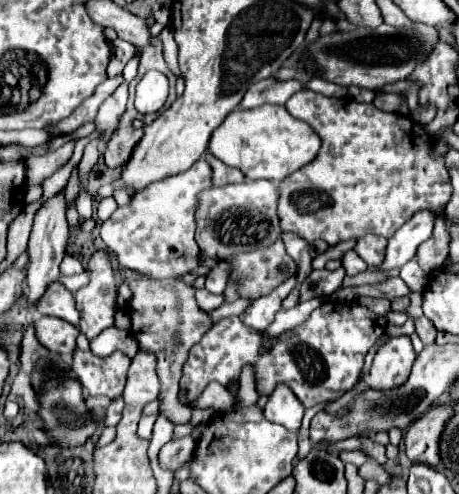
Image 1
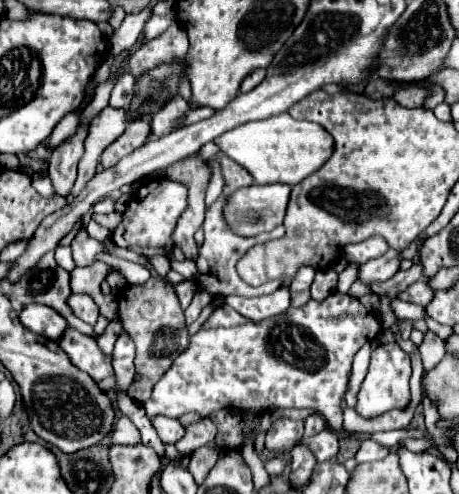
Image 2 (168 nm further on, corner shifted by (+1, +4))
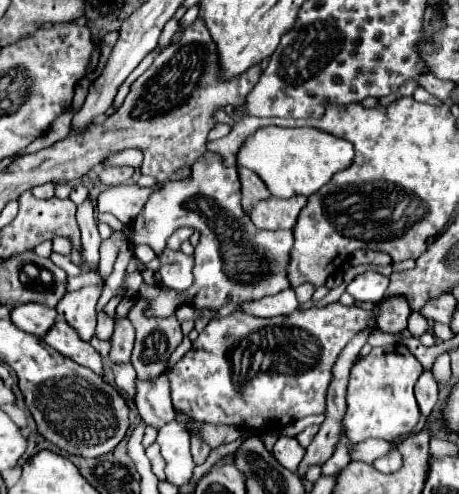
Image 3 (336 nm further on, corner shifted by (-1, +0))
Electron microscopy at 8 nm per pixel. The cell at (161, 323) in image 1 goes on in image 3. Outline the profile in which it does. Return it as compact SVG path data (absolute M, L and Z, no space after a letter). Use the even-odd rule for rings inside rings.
M137 297L135 305L129 311L129 321L135 327L137 339L135 339L135 349L133 349L133 357L131 357L131 365L137 371L137 379L141 381L153 381L155 377L159 377L161 373L165 373L167 369L167 361L171 357L171 353L177 349L177 345L183 339L183 331L181 331L181 323L177 319L177 315L169 315L169 317L147 317L145 309L149 307L149 301L145 297Z

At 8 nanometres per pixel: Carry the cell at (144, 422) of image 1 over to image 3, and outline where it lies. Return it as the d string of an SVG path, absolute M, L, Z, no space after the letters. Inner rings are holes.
M341 303L311 307L307 311L269 319L249 317L245 313L231 313L227 317L211 319L211 323L193 341L189 353L185 353L169 371L173 407L175 411L185 413L195 421L261 431L277 431L287 423L303 419L307 415L325 413L327 389L333 379L331 369L339 353L357 333L373 323L375 319L371 311L365 311L357 305L345 307Z

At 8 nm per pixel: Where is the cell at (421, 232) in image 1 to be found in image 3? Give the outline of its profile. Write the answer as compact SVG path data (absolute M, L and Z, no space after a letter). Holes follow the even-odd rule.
M369 269L365 273L359 273L349 285L347 285L347 293L351 293L357 301L371 301L377 303L381 301L381 297L385 295L389 287L389 277L385 277L383 273Z

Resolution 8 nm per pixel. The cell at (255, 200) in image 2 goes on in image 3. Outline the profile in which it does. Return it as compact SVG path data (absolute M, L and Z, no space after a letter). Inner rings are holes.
M269 197L257 201L251 209L251 221L257 229L293 229L299 211L307 203L305 197Z

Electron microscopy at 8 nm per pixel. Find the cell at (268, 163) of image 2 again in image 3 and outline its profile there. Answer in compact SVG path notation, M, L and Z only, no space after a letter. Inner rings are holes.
M267 125L249 135L241 145L241 149L237 151L237 163L241 167L255 171L269 189L269 193L281 199L293 195L305 195L305 197L313 195L337 171L349 167L351 159L353 159L353 145L349 141L313 127L285 129L277 125Z

